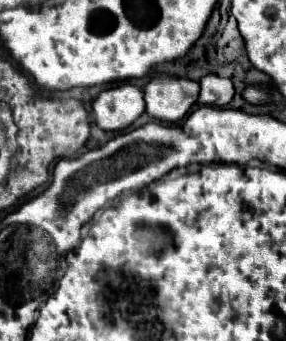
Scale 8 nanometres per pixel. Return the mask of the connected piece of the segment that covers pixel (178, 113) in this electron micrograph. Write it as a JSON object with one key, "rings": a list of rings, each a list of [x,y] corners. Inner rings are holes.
{"rings":[[[156,75],[144,87],[146,93],[146,113],[178,123],[196,103],[200,93],[200,83],[186,79],[186,77],[172,77],[172,75]]]}

